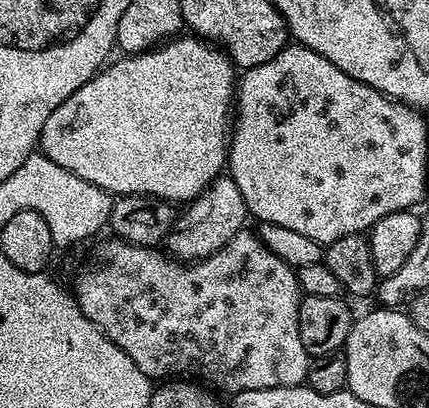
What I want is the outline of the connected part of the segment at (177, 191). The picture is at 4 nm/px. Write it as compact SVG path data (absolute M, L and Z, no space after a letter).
M179 35L161 45L157 49L150 49L146 53L119 56L119 61L111 60L94 78L84 87L80 87L52 115L48 115L48 123L44 123L42 134L38 140L40 153L51 161L51 166L61 172L74 173L80 179L100 187L106 193L118 197L144 195L158 197L162 201L171 203L189 203L201 193L227 168L228 142L232 132L232 106L236 101L236 66L221 48L207 43L197 35Z

